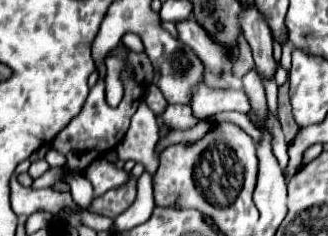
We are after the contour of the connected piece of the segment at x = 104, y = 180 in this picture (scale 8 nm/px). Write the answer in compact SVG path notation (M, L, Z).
M99 158L93 161L84 171L84 176L92 183L94 187L94 197L104 195L112 187L120 187L126 179L122 177L122 169L105 158Z

